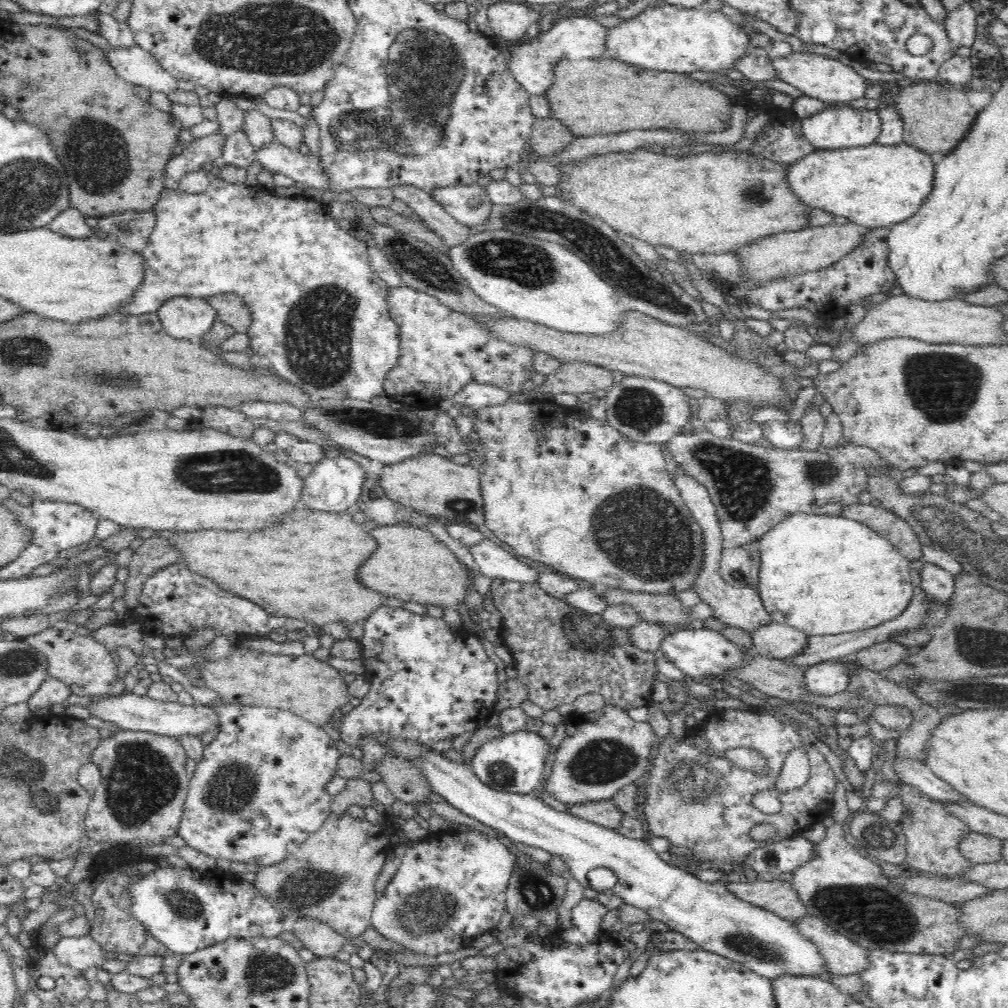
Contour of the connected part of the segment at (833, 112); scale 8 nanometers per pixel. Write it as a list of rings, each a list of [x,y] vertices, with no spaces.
[[[830,104],[824,110],[800,120],[804,137],[816,150],[840,150],[876,145],[883,134],[882,119],[877,110],[854,108],[843,104]]]

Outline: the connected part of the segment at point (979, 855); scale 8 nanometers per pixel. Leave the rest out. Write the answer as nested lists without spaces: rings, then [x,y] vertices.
[[[972,831],[962,838],[960,849],[975,864],[1004,861],[1004,841],[995,836]]]

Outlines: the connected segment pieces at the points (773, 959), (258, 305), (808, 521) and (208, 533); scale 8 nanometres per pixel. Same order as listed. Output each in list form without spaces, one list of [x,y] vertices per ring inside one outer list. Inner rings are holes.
[[[401,738],[390,740],[386,745],[390,745],[390,749],[396,751],[397,757],[407,758],[407,760],[422,767],[422,771],[428,775],[430,785],[434,787],[434,792],[441,795],[454,808],[478,820],[485,826],[504,832],[514,843],[524,843],[542,848],[552,855],[559,856],[566,866],[572,869],[572,876],[584,887],[590,887],[588,872],[602,867],[611,870],[616,875],[617,881],[610,892],[623,898],[624,903],[637,906],[645,910],[655,920],[668,924],[672,930],[692,939],[692,942],[699,944],[700,948],[707,950],[708,953],[739,963],[744,966],[744,969],[750,970],[760,977],[768,978],[768,981],[778,981],[782,977],[816,978],[816,976],[828,976],[831,973],[829,962],[827,962],[823,952],[820,951],[820,947],[812,939],[800,933],[795,921],[785,919],[782,915],[776,914],[776,911],[753,905],[751,902],[738,898],[725,885],[717,882],[704,882],[691,873],[685,872],[679,866],[674,866],[672,862],[664,862],[646,841],[625,837],[617,831],[580,818],[572,812],[562,812],[530,793],[512,794],[494,790],[486,786],[472,768],[452,762],[443,753],[436,752],[432,748],[423,748],[415,742],[403,742]]]
[[[216,172],[210,179],[208,188],[200,194],[184,192],[180,188],[176,188],[176,190],[164,189],[162,191],[156,206],[153,207],[156,215],[158,215],[158,220],[156,220],[156,226],[154,226],[150,238],[147,238],[147,245],[142,251],[144,261],[146,261],[147,280],[140,290],[136,290],[134,300],[126,308],[120,308],[120,313],[134,313],[135,315],[149,312],[156,313],[160,306],[164,306],[164,302],[176,296],[206,299],[224,293],[236,294],[246,301],[248,309],[252,311],[252,328],[247,334],[250,336],[253,352],[259,356],[266,356],[272,370],[277,375],[308,391],[312,400],[355,399],[371,401],[372,398],[383,395],[385,392],[384,380],[386,380],[390,370],[398,366],[402,345],[400,345],[400,327],[390,315],[388,298],[392,294],[392,289],[370,261],[370,255],[368,255],[370,250],[369,241],[358,240],[356,236],[346,232],[344,228],[340,228],[336,216],[331,215],[330,209],[321,201],[314,202],[312,198],[304,198],[302,195],[281,197],[258,184],[246,186],[243,183],[241,185],[230,183],[222,179]],[[240,190],[246,190],[246,198],[240,204],[232,204],[236,200],[228,198],[228,194],[234,196],[234,192],[240,192]]]
[[[797,513],[792,514],[789,518],[785,518],[783,522],[770,529],[764,534],[759,543],[761,562],[757,591],[762,597],[762,602],[767,612],[772,616],[774,623],[800,630],[808,636],[842,634],[884,624],[884,622],[900,616],[908,608],[908,603],[912,600],[914,589],[911,582],[910,561],[904,558],[902,553],[886,538],[883,538],[878,532],[867,527],[864,523],[845,518],[842,515]]]
[[[301,508],[296,510],[293,516],[288,519],[292,522],[284,522],[280,526],[280,530],[264,530],[260,534],[252,534],[252,532],[220,532],[220,530],[200,530],[200,532],[174,532],[172,536],[173,545],[177,546],[179,550],[184,552],[185,558],[182,562],[190,565],[192,571],[198,571],[202,575],[208,575],[218,581],[219,588],[228,589],[236,595],[242,595],[242,597],[250,599],[255,602],[258,606],[261,606],[264,611],[268,612],[270,615],[275,615],[278,617],[289,617],[292,619],[302,620],[306,625],[311,625],[312,627],[317,627],[322,629],[323,627],[328,627],[329,625],[342,625],[344,627],[354,626],[354,624],[365,624],[380,608],[386,604],[388,600],[388,595],[380,593],[370,587],[364,585],[360,581],[360,568],[364,566],[375,553],[379,550],[380,544],[372,538],[369,532],[366,532],[360,524],[354,522],[353,516],[350,516],[346,511],[342,513],[334,512],[324,512],[318,510],[312,510],[308,508]]]

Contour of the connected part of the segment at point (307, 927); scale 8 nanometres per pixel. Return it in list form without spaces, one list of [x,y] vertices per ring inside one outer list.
[[[298,918],[293,924],[293,933],[302,942],[303,948],[314,953],[315,958],[335,958],[346,942],[335,929],[309,918]]]

